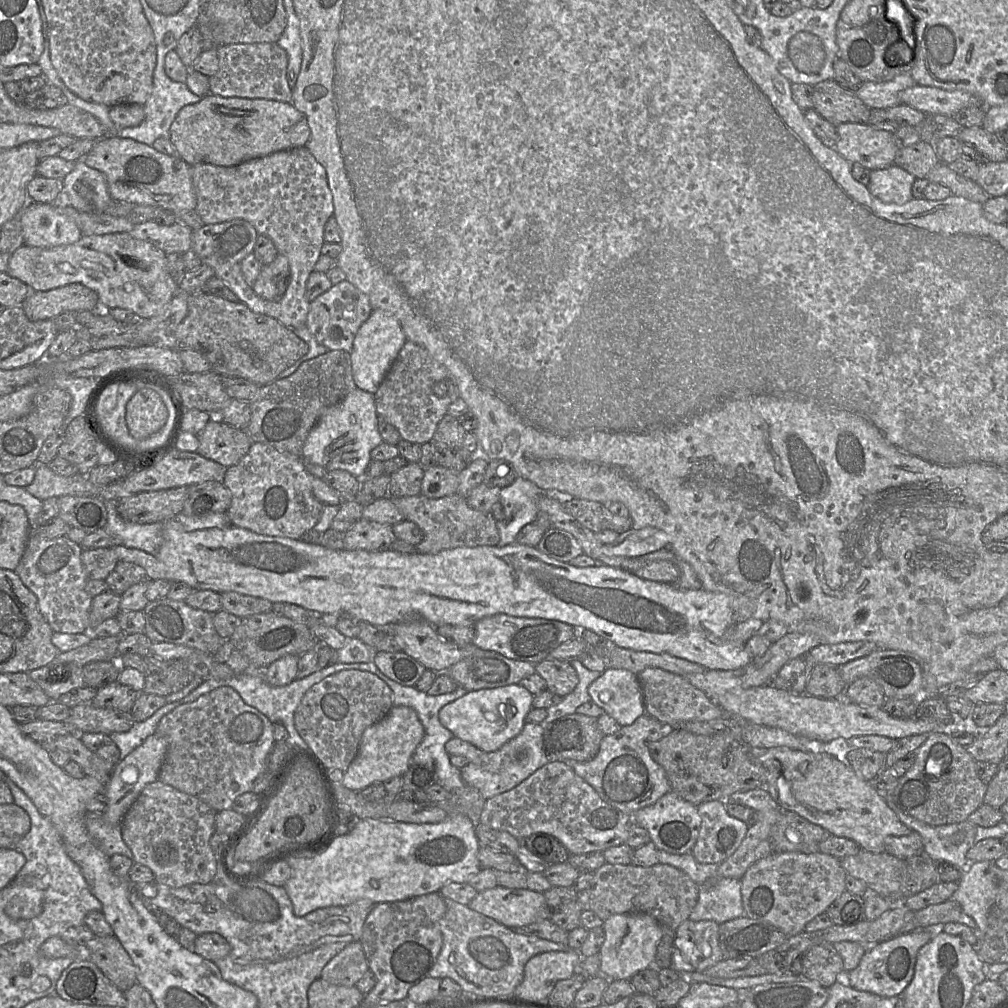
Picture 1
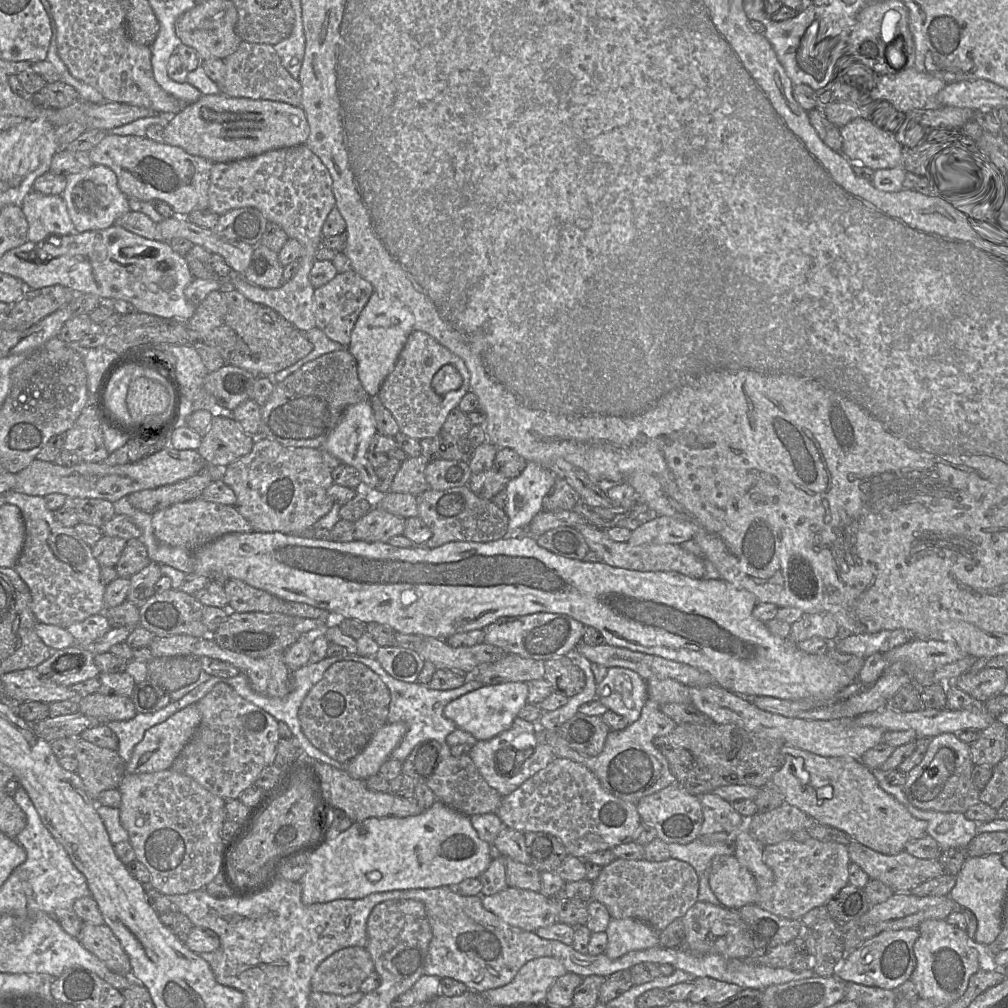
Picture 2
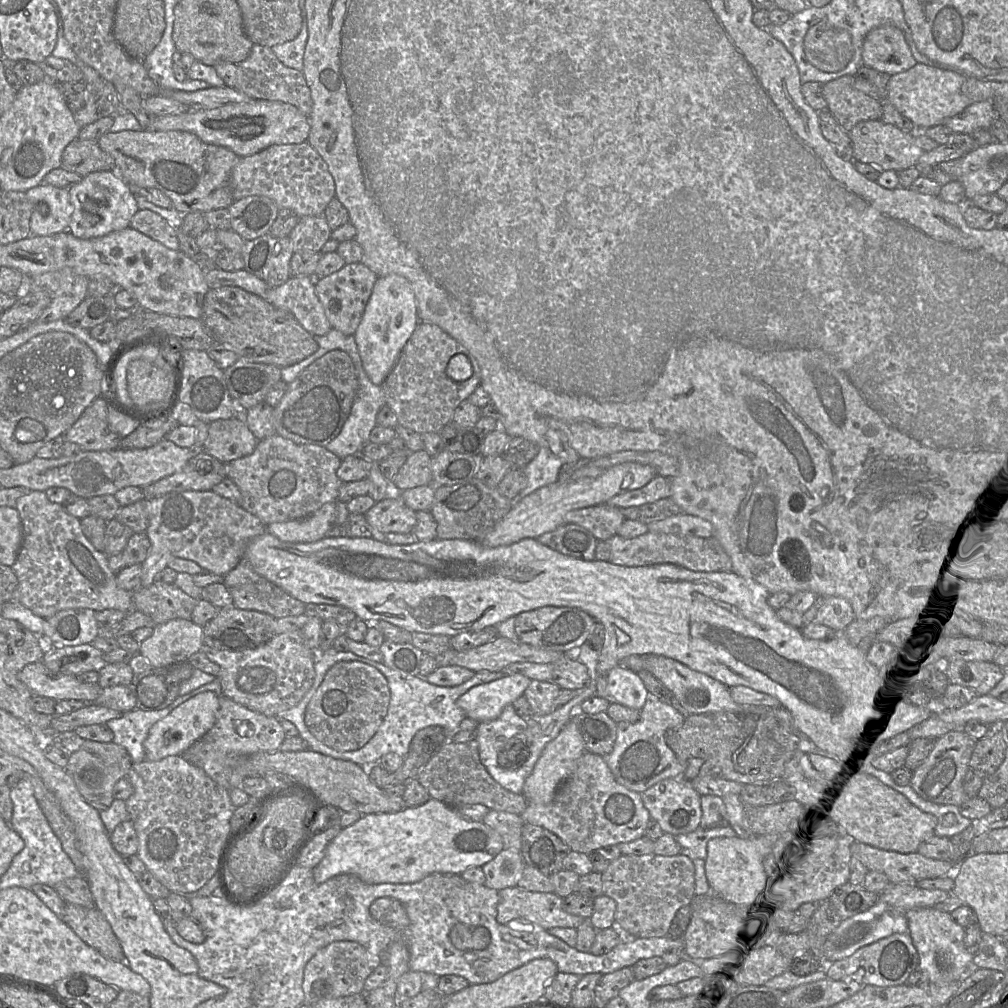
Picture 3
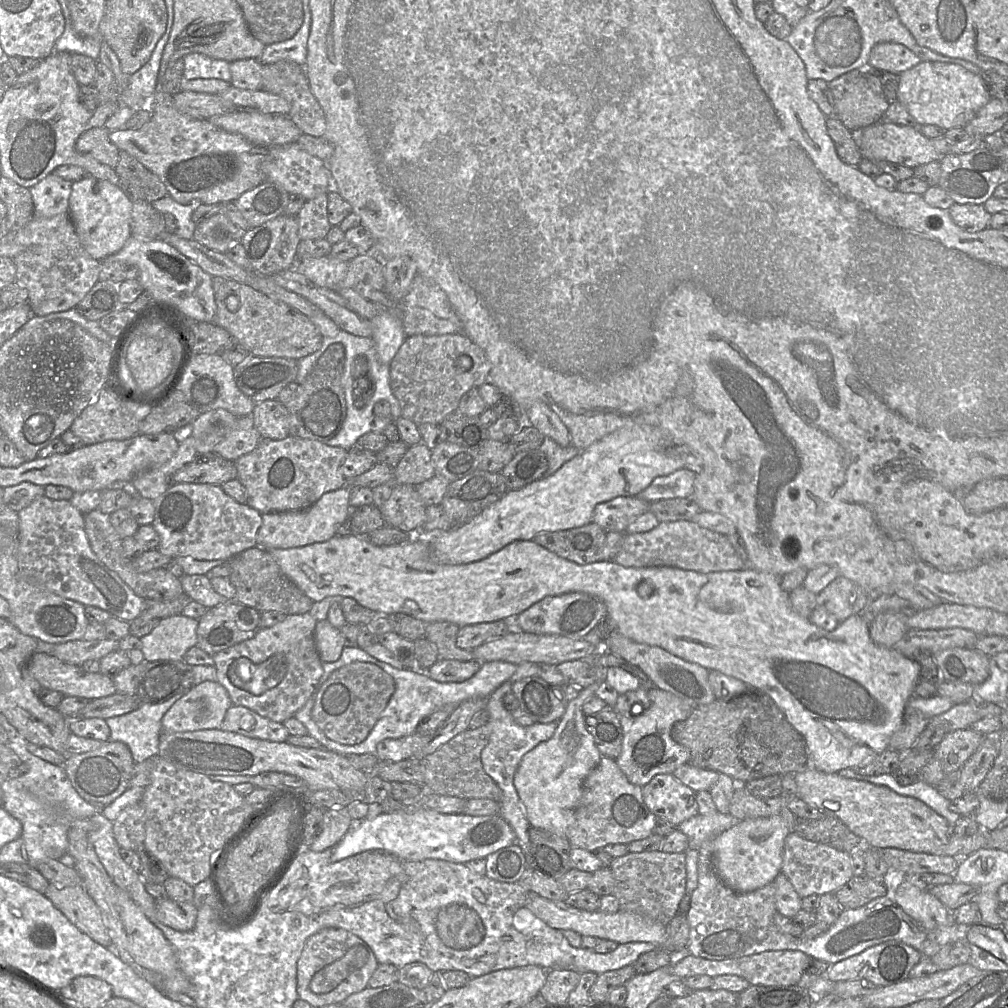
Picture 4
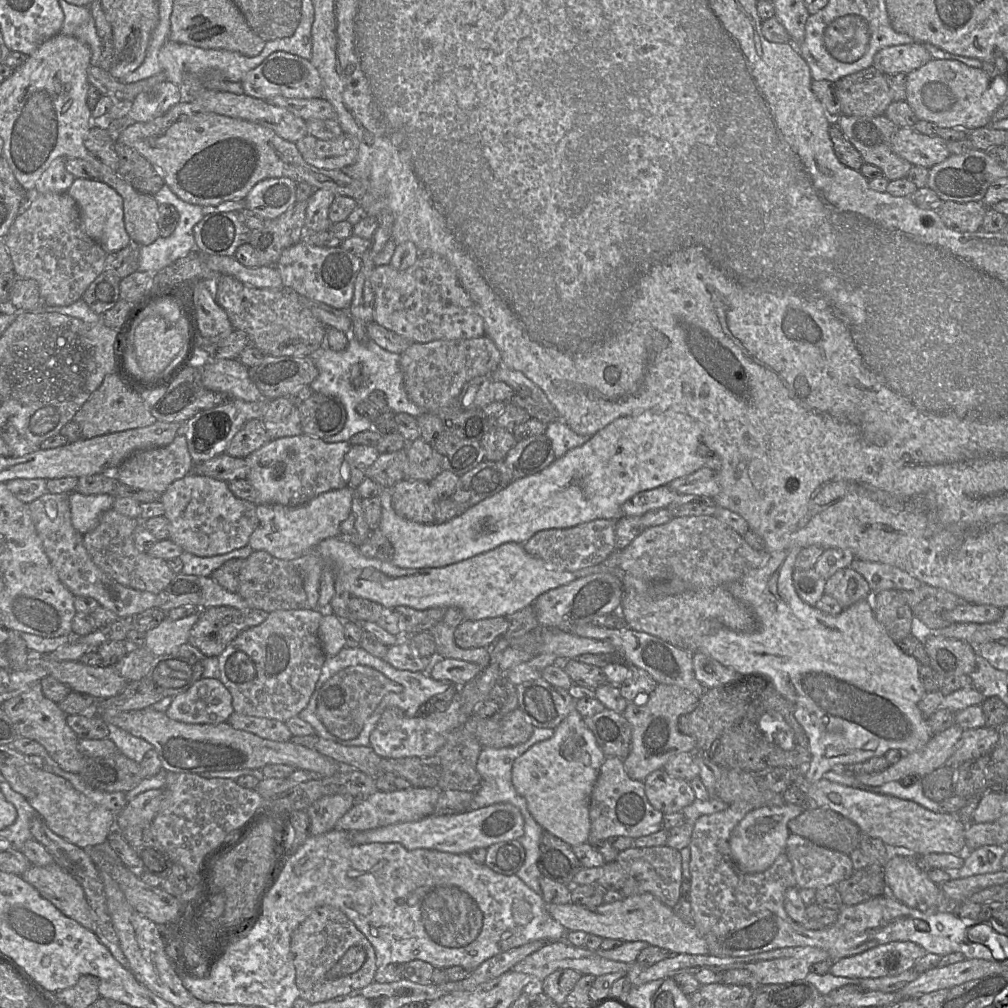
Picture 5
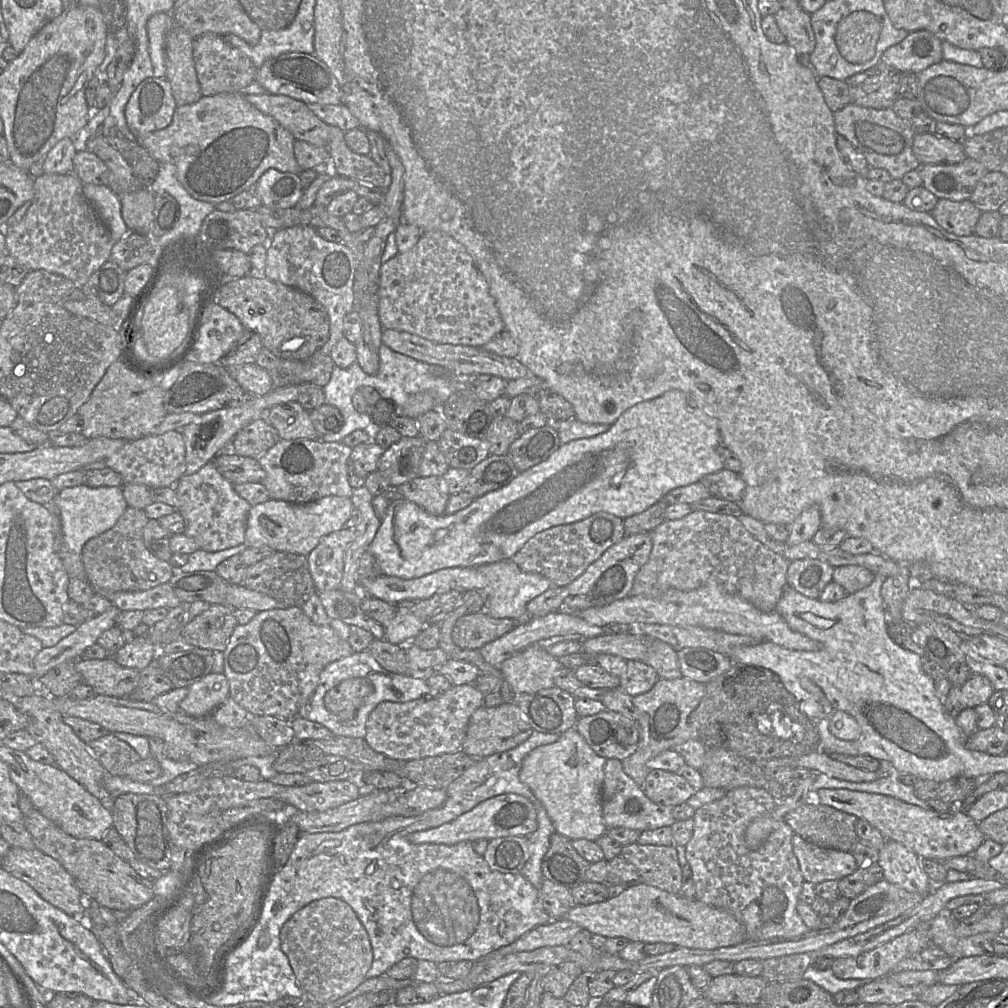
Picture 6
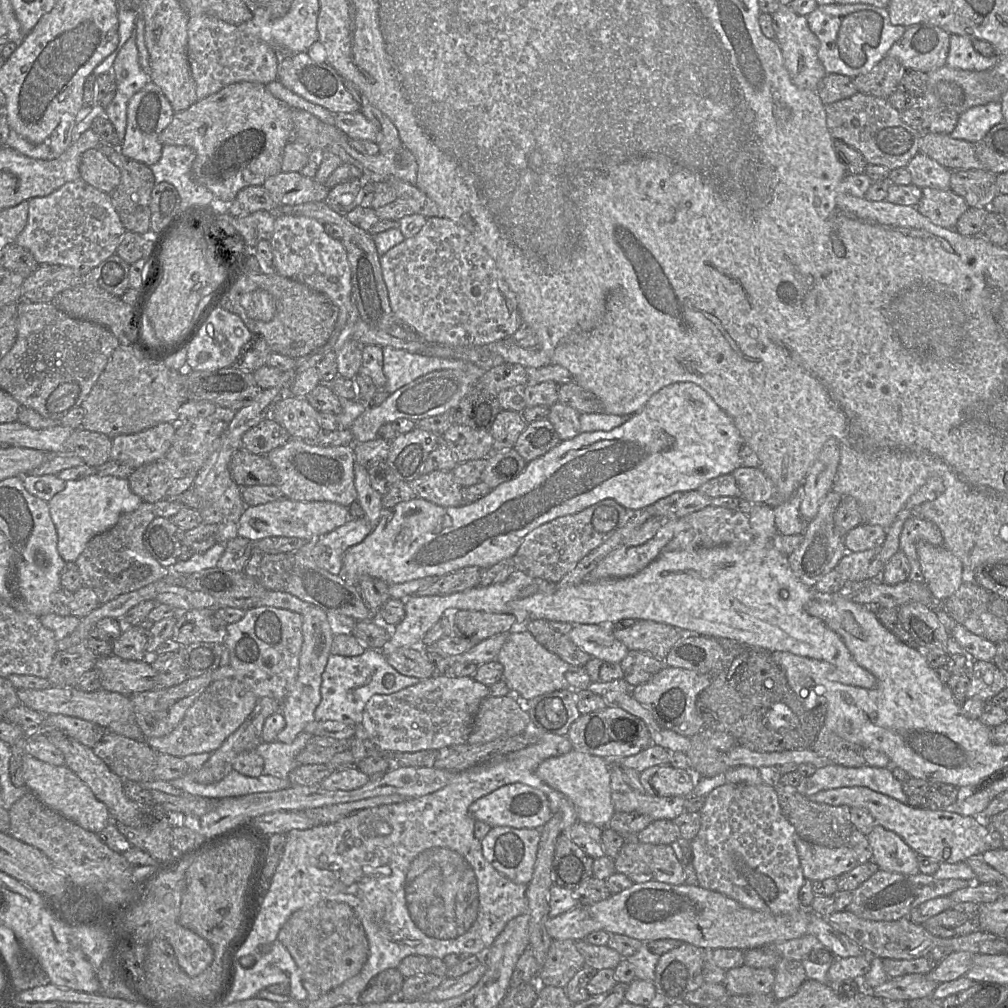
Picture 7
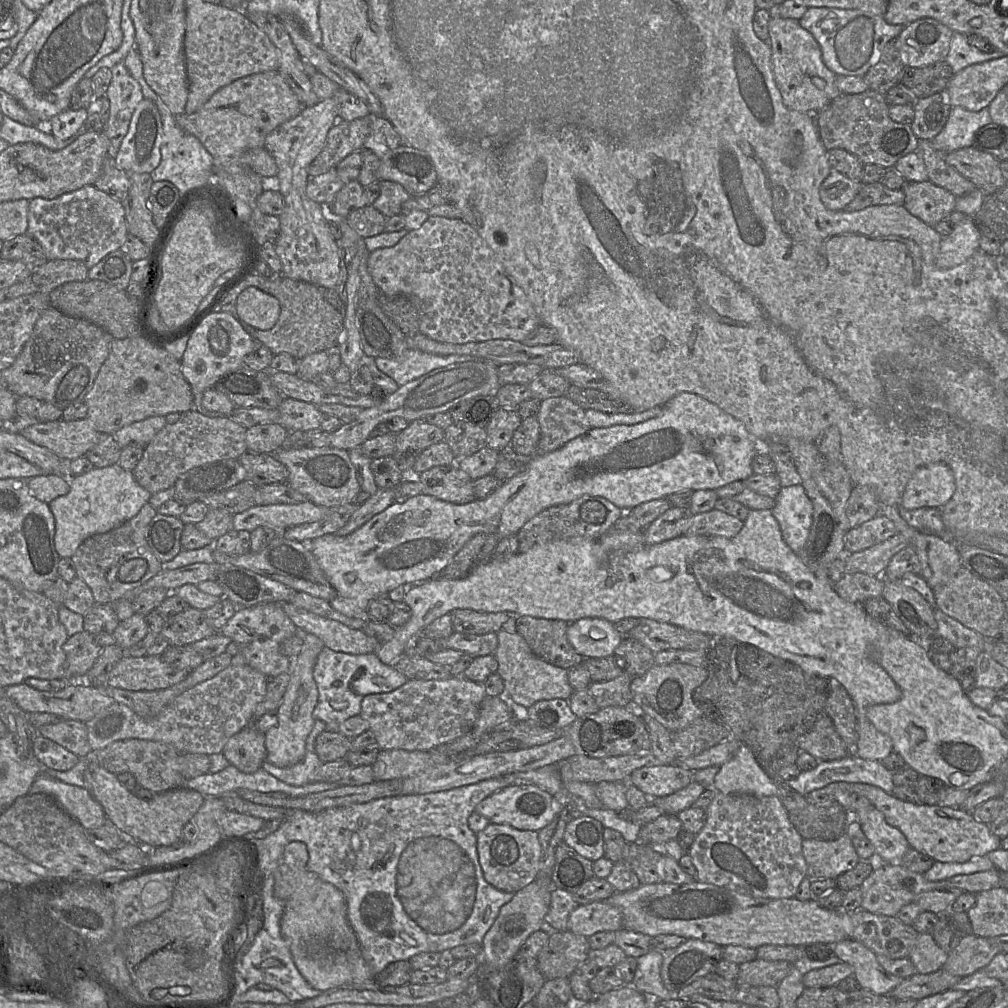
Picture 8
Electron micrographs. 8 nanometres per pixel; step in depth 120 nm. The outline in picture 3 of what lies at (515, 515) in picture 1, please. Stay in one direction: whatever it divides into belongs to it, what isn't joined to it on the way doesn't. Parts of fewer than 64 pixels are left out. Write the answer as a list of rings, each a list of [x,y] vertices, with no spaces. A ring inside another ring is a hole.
[[[545,444],[539,447],[536,456],[523,469],[527,484],[513,502],[519,501],[537,489],[556,483],[559,472],[565,463],[552,453]]]

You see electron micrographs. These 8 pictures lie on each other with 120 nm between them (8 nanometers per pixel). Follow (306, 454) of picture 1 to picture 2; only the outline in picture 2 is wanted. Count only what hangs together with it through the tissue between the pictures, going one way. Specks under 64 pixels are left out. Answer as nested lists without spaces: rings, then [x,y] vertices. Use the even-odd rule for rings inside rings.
[[[365,399],[345,410],[339,423],[321,447],[321,450],[328,451],[341,463],[353,466],[358,470],[364,491],[374,490],[378,483],[376,470],[367,458],[369,445],[377,433],[371,401]]]

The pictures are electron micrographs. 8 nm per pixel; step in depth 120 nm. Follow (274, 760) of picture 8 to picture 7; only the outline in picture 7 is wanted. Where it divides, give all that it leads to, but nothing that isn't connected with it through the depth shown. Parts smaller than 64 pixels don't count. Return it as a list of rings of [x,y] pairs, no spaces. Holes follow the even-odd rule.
[[[311,607],[301,616],[303,644],[299,657],[297,680],[294,688],[281,703],[279,709],[285,719],[285,727],[278,734],[276,741],[286,744],[292,743],[304,731],[306,725],[315,720],[314,712],[321,701],[322,674],[331,654],[334,637],[327,614],[319,607]]]

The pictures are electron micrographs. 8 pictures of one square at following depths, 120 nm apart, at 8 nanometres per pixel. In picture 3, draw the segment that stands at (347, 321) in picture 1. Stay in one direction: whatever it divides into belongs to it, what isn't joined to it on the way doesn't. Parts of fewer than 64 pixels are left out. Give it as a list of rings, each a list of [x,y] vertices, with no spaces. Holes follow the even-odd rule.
[[[362,262],[347,264],[321,279],[315,279],[315,291],[333,329],[354,335],[360,325],[366,305],[378,276]]]

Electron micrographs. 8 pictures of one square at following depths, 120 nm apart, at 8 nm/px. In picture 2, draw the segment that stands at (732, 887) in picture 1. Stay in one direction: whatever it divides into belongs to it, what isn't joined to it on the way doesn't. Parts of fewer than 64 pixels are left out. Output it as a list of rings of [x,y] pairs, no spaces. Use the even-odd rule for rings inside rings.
[[[696,838],[687,844],[668,844],[670,857],[690,864],[698,874],[699,893],[698,900],[722,906],[714,895],[709,884],[710,865],[717,856],[735,855],[734,842],[704,842]]]

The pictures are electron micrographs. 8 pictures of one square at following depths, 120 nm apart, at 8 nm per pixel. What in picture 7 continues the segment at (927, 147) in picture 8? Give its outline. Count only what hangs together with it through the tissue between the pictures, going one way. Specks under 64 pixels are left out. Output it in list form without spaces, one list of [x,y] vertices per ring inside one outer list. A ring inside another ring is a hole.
[[[968,169],[951,171],[950,189],[963,197],[971,208],[990,208],[994,198],[999,195],[996,174],[985,169]]]

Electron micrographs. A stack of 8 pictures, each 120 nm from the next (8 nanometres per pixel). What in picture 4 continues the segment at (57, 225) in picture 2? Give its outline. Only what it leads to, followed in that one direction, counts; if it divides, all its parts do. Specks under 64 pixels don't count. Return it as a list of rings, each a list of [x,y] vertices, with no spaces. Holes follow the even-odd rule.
[[[50,173],[29,188],[34,203],[34,217],[50,218],[68,213],[72,183],[55,173]]]

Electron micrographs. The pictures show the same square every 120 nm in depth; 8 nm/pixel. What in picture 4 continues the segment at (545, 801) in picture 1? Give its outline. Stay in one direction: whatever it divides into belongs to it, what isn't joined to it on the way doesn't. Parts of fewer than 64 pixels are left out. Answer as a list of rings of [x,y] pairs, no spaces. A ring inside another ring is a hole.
[[[602,756],[598,766],[587,776],[582,785],[580,801],[575,809],[573,823],[567,830],[572,847],[594,851],[607,844],[626,844],[654,833],[657,816],[644,802],[642,787],[632,784],[616,759]]]

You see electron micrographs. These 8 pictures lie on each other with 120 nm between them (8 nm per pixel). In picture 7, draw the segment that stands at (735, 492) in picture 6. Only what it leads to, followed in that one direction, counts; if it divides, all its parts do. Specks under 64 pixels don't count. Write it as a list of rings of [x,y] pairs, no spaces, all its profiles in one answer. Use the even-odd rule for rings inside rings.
[[[739,467],[732,476],[739,487],[739,497],[751,504],[766,504],[773,496],[773,482],[760,468]]]

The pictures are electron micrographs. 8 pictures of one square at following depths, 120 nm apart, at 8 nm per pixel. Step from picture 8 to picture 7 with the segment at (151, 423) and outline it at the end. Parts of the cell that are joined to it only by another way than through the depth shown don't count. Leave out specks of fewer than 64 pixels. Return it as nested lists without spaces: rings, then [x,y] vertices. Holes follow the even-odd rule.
[[[170,422],[160,423],[134,434],[117,435],[112,440],[110,459],[137,469],[162,458],[175,434]]]

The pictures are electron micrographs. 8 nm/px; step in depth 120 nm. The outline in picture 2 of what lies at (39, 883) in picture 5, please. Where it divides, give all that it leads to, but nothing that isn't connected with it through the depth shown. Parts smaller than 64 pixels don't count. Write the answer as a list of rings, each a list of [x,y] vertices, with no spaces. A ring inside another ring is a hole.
[[[84,923],[78,941],[113,972],[131,976],[129,957],[120,941],[106,925]]]

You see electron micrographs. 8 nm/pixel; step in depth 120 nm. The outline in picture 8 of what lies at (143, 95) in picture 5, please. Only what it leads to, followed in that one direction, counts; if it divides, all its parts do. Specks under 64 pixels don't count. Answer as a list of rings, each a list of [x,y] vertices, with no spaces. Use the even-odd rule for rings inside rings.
[[[143,98],[132,114],[128,131],[114,158],[116,166],[126,172],[150,174],[161,161],[162,134],[163,126],[157,105],[154,101]]]

